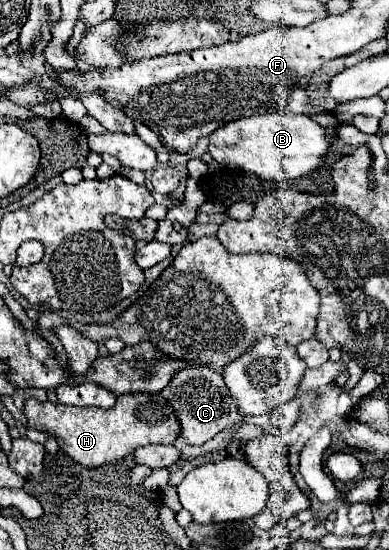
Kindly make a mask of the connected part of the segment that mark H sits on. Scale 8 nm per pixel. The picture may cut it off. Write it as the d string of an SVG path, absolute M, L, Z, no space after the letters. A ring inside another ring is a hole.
M119 395L115 407L73 407L51 401L27 399L23 405L27 425L31 429L39 429L49 437L55 437L59 447L69 455L75 463L85 467L107 465L127 457L137 447L153 445L153 443L173 443L179 435L179 423L169 409L169 403L161 399L161 395Z

